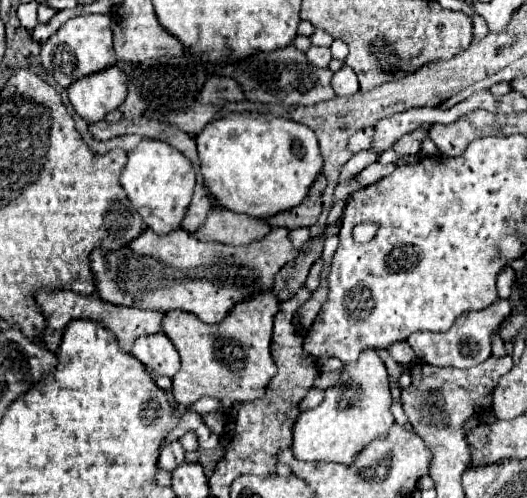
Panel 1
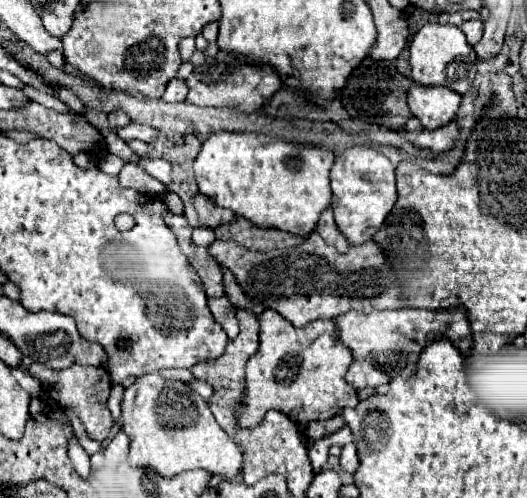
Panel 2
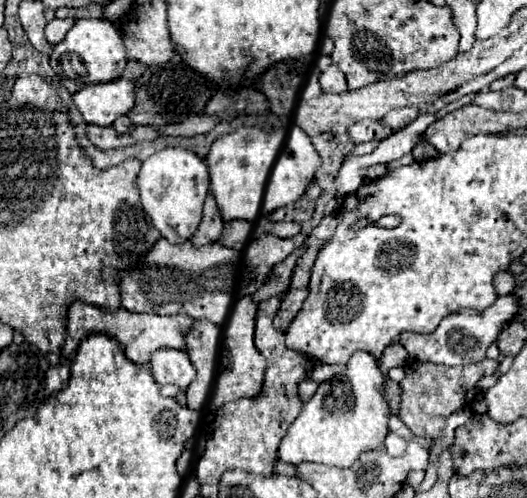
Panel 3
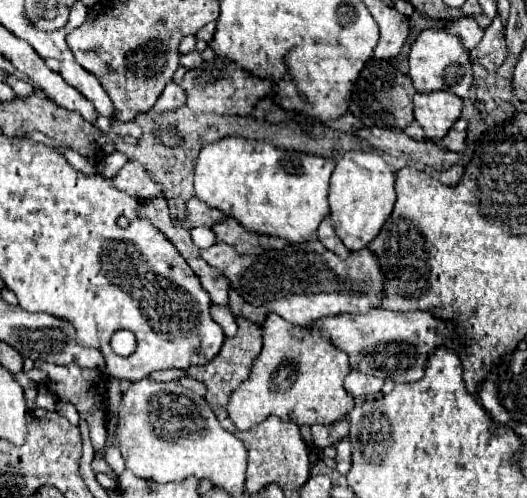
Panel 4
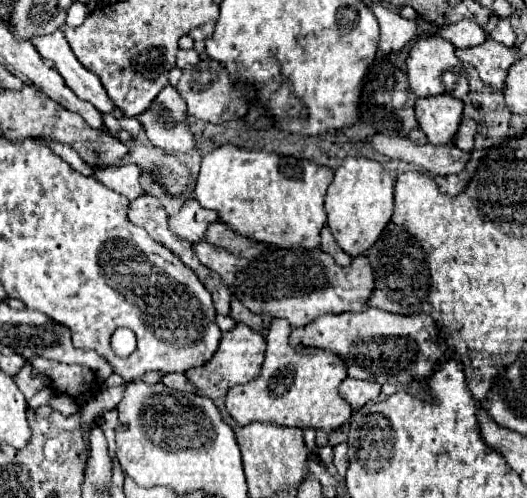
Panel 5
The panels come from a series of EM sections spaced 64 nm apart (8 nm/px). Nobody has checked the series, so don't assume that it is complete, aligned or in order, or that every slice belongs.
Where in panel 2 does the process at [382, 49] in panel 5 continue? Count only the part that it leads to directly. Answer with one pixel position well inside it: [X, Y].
[392, 28]

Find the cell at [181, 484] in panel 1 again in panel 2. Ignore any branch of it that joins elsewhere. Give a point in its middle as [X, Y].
[322, 493]

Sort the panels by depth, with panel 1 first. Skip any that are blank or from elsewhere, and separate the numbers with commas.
1, 3, 2, 4, 5

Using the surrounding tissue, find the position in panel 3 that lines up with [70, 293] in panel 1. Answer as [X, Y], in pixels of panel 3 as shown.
[83, 297]

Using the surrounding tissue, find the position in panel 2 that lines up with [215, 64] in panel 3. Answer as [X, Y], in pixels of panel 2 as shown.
[328, 58]

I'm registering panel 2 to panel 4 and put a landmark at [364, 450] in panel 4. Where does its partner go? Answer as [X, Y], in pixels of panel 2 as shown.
[364, 450]

